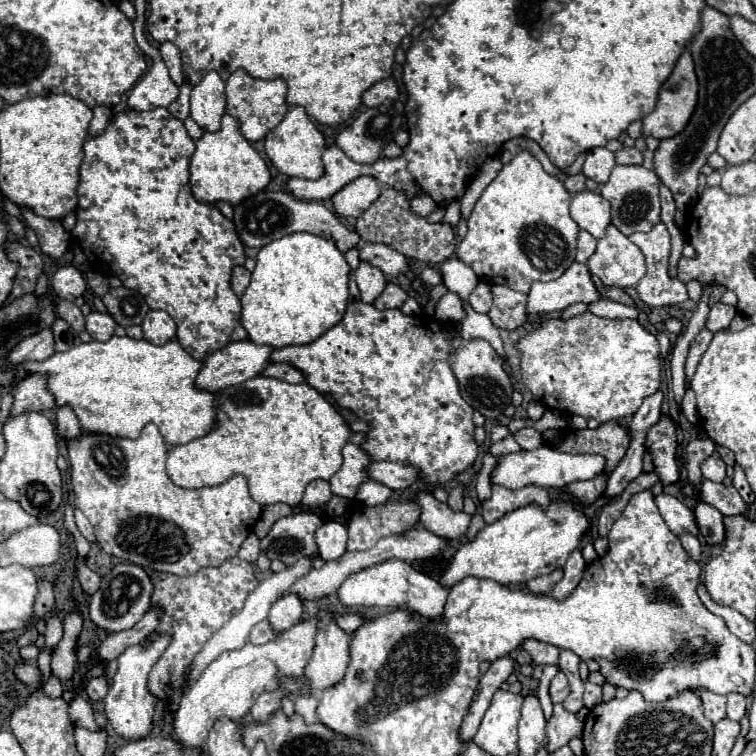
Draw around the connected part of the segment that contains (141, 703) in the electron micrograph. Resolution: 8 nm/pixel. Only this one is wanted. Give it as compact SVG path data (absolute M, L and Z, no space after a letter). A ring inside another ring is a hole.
M150 634L150 644L136 644L128 650L124 650L118 656L118 672L112 678L112 688L108 690L108 696L104 698L104 712L116 734L120 734L126 740L142 740L152 732L152 716L156 708L156 698L146 690L148 672L156 664L158 656L168 646L170 638L166 634Z

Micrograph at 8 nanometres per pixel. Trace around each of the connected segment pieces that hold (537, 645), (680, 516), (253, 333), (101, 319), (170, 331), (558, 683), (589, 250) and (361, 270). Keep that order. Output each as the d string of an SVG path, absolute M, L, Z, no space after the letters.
M524 640L522 648L532 656L534 664L556 664L558 660L558 648L540 640Z
M662 492L654 500L656 500L656 506L658 506L664 522L668 524L668 528L674 534L698 534L694 514L678 498Z
M296 232L266 244L256 256L256 268L242 302L242 326L254 344L286 348L310 344L338 324L348 306L348 262L332 240Z
M90 312L86 316L86 332L98 340L98 342L106 342L112 338L114 334L114 320L108 316L108 314L102 314L102 312Z
M150 310L142 322L142 332L148 342L160 346L176 336L176 322L164 310Z
M558 672L558 674L552 678L552 682L550 682L550 698L552 698L552 702L554 702L554 704L556 704L556 702L564 702L564 698L568 696L568 692L570 692L568 680L566 680L564 672Z
M580 230L578 238L578 252L576 252L576 262L586 262L592 254L596 252L596 238L584 230Z
M360 262L358 270L354 272L354 278L360 288L360 300L366 304L372 304L382 294L384 286L386 286L384 274L378 268L364 264L364 262Z

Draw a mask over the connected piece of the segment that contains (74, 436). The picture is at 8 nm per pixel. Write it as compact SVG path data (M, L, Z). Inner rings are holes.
M62 406L58 408L58 414L56 414L56 430L60 434L62 440L70 442L70 440L78 440L82 436L82 428L76 420L76 414L72 412L72 408L68 406Z

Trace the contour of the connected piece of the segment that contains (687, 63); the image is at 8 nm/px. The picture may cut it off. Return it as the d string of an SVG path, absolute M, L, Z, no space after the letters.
M688 50L682 52L682 56L678 58L672 74L668 76L668 80L662 84L660 92L658 92L658 102L656 102L656 108L644 116L644 126L642 126L642 136L648 138L656 138L656 140L666 140L666 138L674 138L676 134L680 134L694 108L696 108L696 102L698 102L698 80L696 80L696 72L694 72L694 62L692 62L692 56Z

